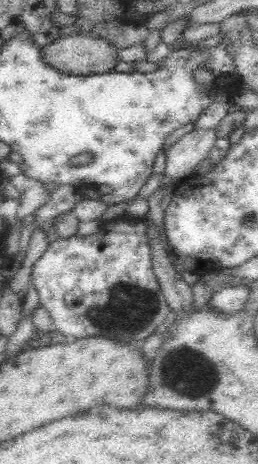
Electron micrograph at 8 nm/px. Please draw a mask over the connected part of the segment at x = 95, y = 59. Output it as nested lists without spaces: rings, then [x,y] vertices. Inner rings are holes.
[[[92,34],[56,38],[42,46],[45,63],[67,75],[96,75],[115,70],[119,62],[116,44]]]

